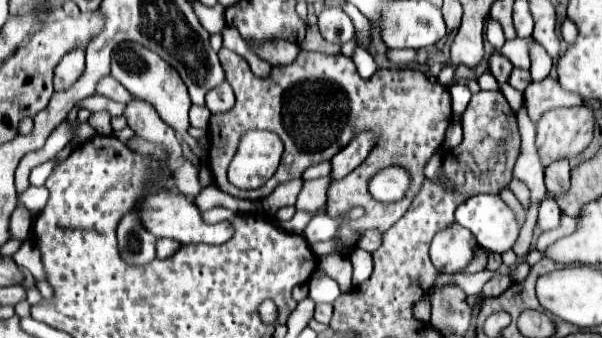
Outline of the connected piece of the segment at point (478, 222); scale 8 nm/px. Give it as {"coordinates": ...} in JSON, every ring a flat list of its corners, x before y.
{"coordinates":[[479,194,460,204,456,222,468,228,488,252,502,254,518,238,516,216,498,195]]}

